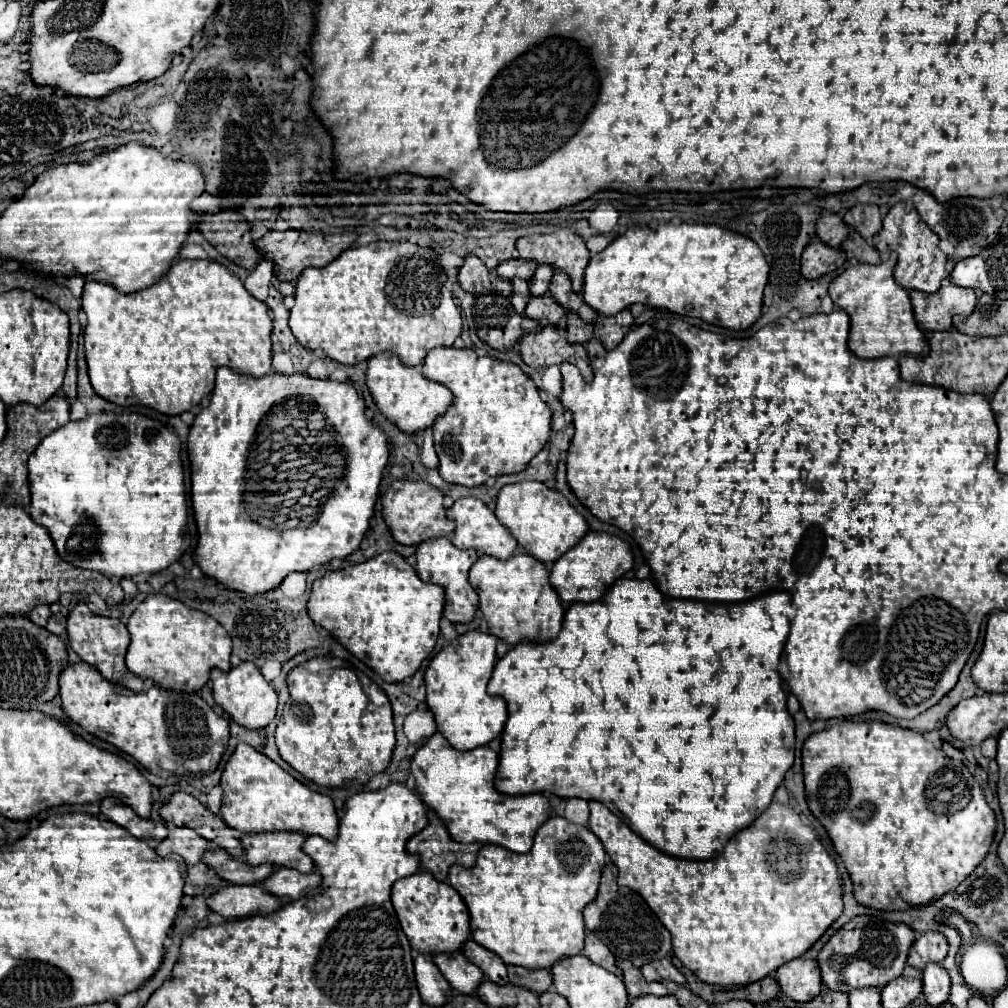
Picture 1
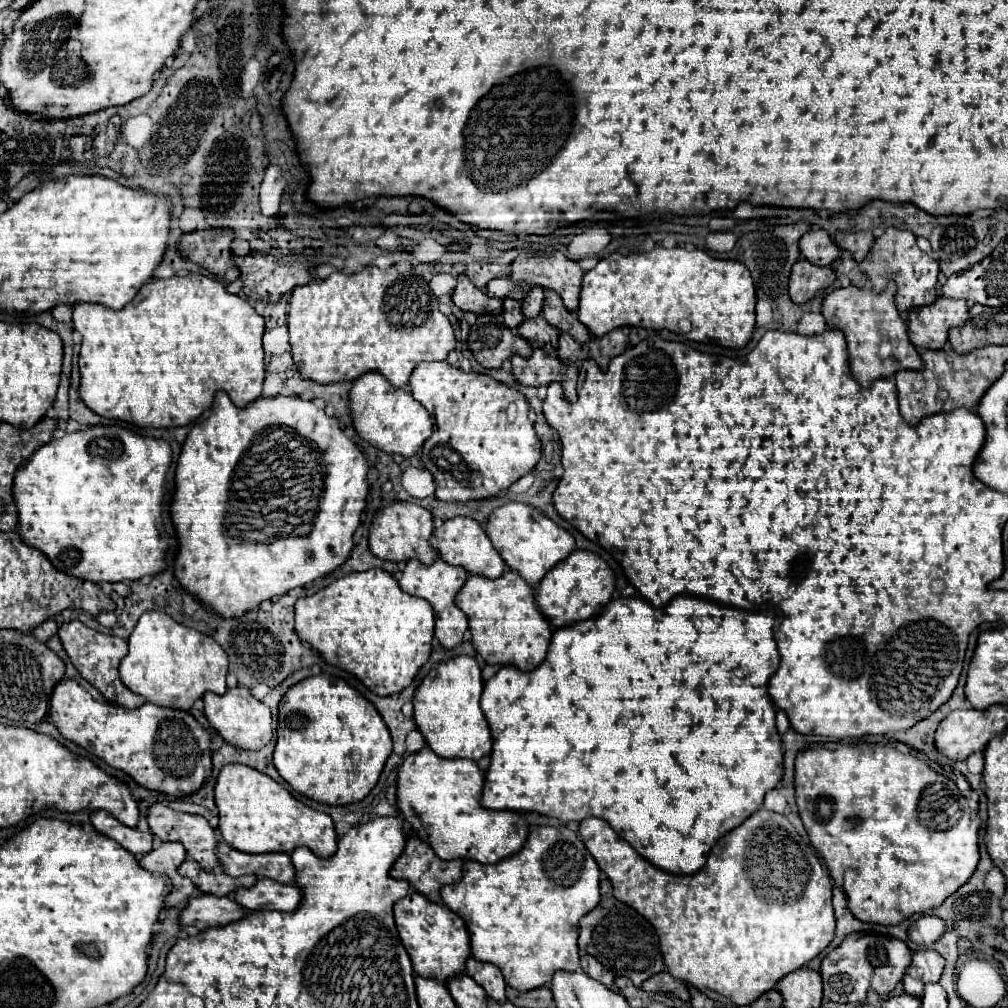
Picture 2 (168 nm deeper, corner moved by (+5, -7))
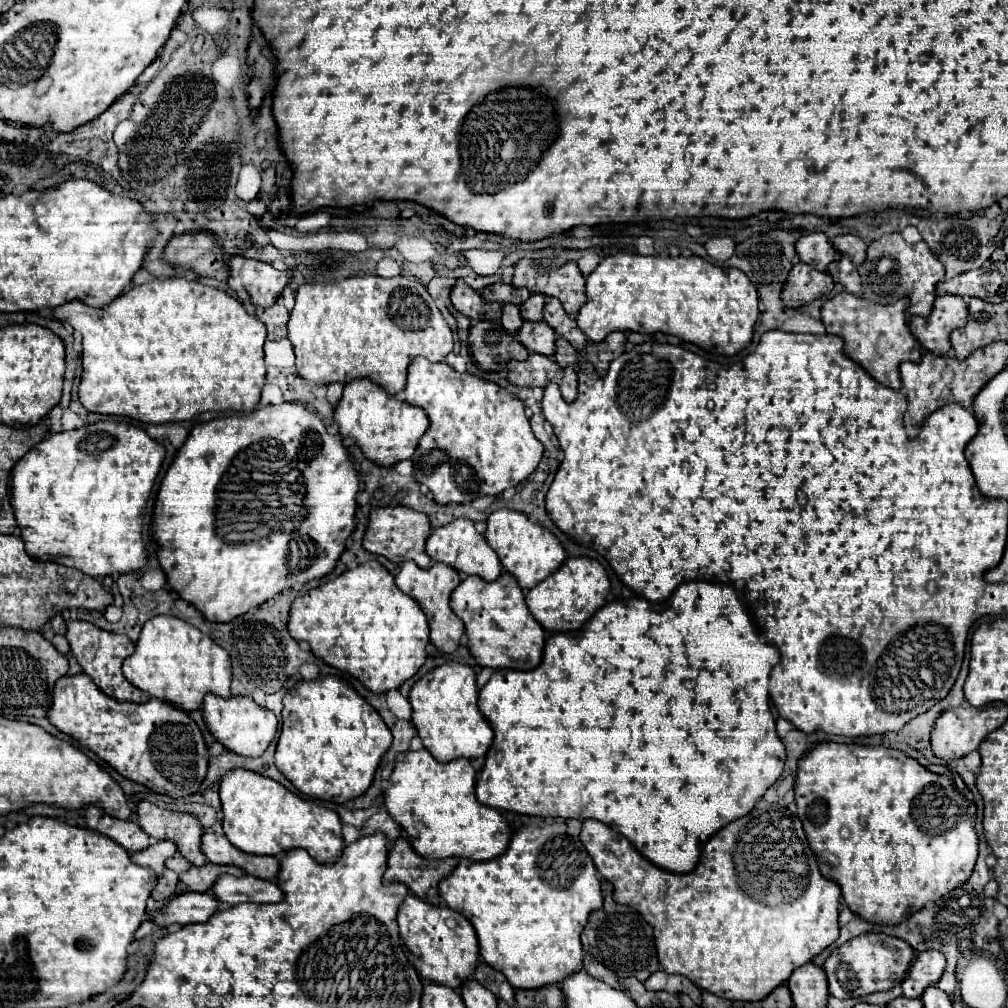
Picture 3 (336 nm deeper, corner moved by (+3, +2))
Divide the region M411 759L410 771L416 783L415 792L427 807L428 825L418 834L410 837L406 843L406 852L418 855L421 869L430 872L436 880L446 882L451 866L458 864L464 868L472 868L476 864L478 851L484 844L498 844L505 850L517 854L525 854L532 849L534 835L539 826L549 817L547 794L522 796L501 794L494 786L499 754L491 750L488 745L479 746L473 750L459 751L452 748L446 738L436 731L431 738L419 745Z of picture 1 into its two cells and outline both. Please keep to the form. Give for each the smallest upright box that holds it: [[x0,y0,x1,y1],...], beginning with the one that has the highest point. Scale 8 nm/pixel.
[[410,731,549,854],[406,809,483,882]]

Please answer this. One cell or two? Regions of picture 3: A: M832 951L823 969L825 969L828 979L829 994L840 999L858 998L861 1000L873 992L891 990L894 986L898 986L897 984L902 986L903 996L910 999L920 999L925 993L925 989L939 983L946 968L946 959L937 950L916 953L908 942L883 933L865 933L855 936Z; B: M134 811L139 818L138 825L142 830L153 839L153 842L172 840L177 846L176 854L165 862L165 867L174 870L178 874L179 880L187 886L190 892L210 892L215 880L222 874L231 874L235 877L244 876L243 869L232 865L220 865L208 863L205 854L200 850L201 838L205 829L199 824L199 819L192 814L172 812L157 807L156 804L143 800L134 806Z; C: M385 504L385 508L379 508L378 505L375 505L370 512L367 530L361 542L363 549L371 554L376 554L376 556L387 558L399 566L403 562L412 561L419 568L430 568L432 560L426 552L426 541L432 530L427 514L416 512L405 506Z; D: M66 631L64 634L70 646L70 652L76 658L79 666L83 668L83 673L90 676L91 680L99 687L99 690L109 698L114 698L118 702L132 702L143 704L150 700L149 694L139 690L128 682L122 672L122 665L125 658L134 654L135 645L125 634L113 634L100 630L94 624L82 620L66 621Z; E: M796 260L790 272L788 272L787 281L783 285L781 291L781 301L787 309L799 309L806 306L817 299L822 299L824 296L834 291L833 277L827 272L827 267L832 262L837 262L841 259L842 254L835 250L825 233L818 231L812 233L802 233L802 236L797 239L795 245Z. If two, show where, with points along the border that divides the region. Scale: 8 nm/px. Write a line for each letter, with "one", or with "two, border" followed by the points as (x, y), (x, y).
A: two, border (916, 953), (908, 969), (900, 984)
B: two, border (178, 850), (192, 865), (203, 865), (206, 861)
C: one
D: one
E: two, border (796, 260), (803, 261), (819, 271), (826, 271)

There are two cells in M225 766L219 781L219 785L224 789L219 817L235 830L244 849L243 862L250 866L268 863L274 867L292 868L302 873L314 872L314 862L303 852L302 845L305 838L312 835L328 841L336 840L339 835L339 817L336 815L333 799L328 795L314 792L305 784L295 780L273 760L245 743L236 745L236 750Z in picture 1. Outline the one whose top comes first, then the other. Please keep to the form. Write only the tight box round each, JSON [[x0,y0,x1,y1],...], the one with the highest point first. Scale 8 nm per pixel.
[[219,743,339,841],[239,832,314,872]]

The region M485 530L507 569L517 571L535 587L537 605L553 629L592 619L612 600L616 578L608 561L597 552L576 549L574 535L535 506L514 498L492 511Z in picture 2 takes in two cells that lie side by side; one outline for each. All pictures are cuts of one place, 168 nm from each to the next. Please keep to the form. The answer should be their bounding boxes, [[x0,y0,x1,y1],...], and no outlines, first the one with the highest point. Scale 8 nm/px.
[[485,498,576,587],[534,549,616,629]]

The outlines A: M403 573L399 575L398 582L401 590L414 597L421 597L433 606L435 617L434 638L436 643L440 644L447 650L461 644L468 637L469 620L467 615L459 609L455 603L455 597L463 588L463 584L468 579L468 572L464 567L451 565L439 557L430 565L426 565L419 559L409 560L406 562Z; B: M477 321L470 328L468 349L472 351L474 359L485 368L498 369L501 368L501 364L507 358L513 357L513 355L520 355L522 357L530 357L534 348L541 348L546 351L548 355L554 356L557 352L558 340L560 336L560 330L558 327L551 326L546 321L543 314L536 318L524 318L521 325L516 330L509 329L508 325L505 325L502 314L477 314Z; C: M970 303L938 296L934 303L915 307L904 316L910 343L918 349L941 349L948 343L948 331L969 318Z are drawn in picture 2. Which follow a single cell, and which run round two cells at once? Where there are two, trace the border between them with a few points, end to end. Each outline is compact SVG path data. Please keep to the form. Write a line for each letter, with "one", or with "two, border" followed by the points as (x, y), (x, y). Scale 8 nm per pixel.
A: one
B: two, border (514, 331), (524, 337), (534, 347)
C: one

